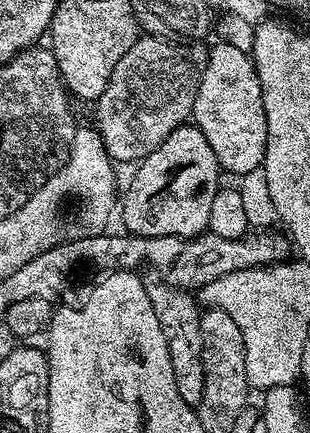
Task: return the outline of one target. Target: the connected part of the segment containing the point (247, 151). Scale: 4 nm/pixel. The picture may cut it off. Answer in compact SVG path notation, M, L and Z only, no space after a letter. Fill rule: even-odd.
M221 42L208 51L207 66L195 96L191 120L207 137L222 171L240 178L264 165L267 120L262 86L252 57L237 45Z

